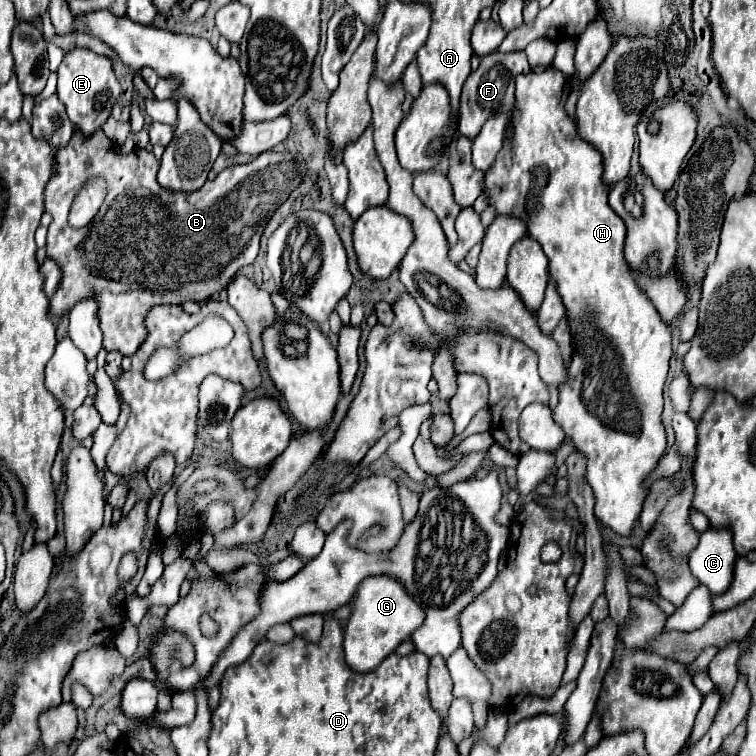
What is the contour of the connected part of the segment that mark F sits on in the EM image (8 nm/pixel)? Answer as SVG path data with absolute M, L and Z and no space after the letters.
M492 52L492 54L484 56L478 70L474 70L464 84L458 132L462 136L468 136L470 140L474 140L488 118L492 118L496 114L508 114L514 106L514 78L522 72L524 74L530 72L530 64L528 64L524 52L508 52L508 54Z

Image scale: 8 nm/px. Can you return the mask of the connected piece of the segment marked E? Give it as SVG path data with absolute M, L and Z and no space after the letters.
M74 48L66 52L58 68L58 98L66 106L70 122L84 136L90 136L102 128L112 112L112 106L118 102L120 92L122 86L112 70L112 60L108 56L100 56L88 48Z

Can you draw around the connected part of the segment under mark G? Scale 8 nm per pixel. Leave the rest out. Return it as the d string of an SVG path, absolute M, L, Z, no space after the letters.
M368 576L356 590L352 600L352 614L344 628L344 656L352 670L374 670L382 658L392 654L400 642L408 640L412 632L424 622L424 612L414 604L406 588L392 576Z

